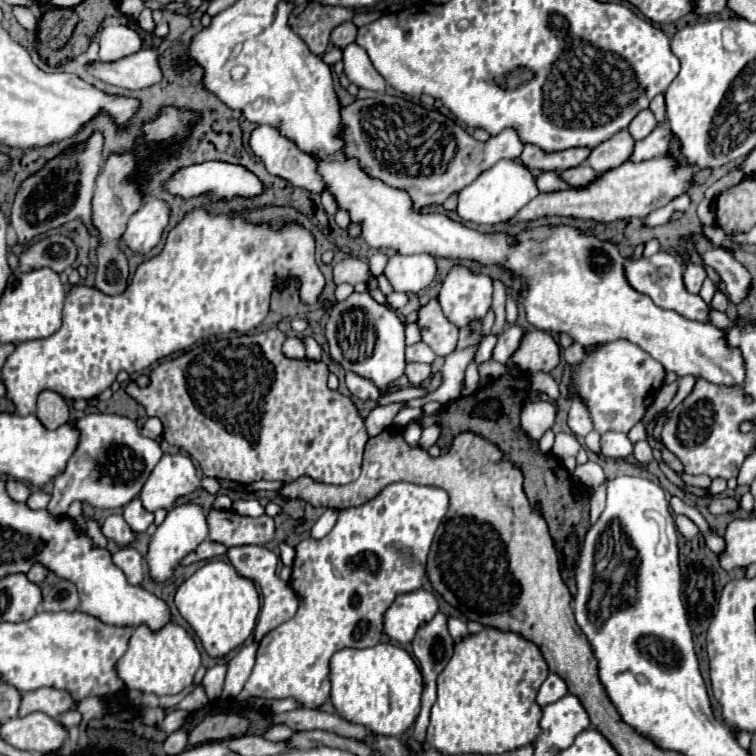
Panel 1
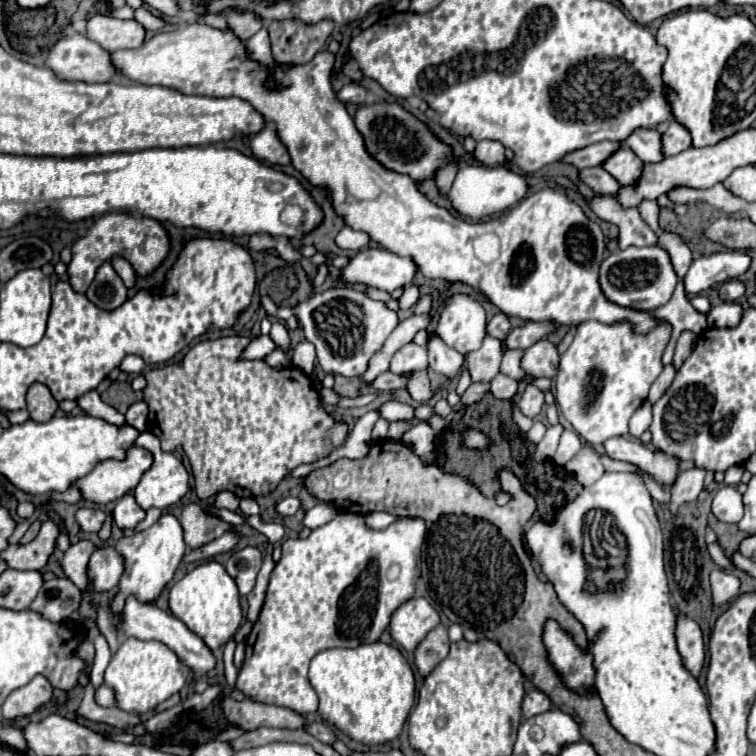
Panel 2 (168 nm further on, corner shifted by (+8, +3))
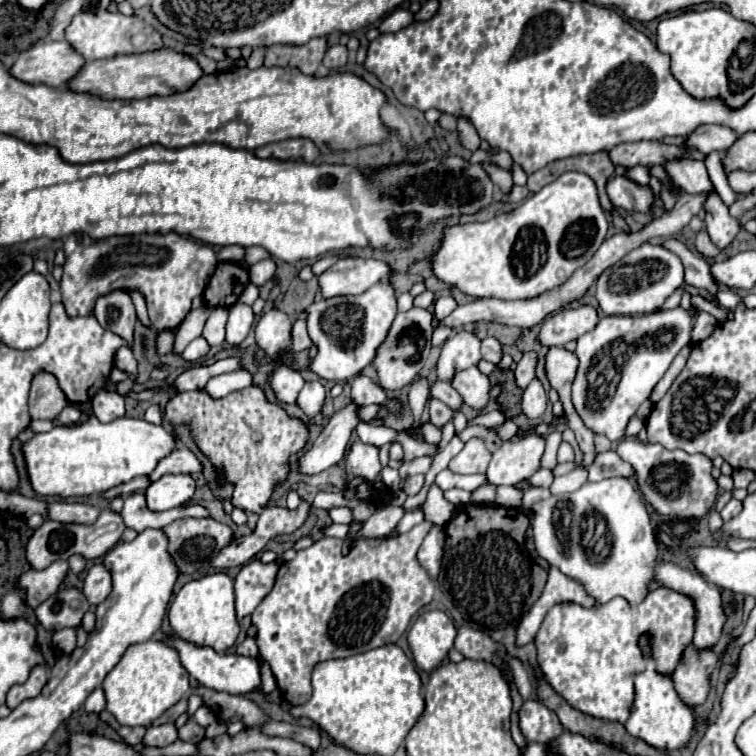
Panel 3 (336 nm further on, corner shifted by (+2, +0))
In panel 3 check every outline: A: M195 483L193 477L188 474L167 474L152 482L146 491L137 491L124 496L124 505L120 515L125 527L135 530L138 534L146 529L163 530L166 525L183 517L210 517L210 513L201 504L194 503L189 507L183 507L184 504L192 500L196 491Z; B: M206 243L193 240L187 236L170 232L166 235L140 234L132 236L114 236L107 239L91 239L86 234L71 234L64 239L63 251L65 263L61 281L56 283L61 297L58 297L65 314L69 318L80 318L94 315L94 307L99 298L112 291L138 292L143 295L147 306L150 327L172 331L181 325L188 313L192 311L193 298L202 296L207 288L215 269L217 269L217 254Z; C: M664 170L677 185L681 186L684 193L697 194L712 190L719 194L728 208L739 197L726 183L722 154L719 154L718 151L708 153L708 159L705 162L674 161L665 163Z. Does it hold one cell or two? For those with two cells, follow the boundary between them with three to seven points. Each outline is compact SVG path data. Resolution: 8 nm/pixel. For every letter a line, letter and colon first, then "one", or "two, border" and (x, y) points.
A: two, border (144, 492), (146, 506), (151, 510), (166, 510), (180, 505), (182, 507)
B: one
C: two, border (704, 162), (703, 164), (712, 184), (712, 189)

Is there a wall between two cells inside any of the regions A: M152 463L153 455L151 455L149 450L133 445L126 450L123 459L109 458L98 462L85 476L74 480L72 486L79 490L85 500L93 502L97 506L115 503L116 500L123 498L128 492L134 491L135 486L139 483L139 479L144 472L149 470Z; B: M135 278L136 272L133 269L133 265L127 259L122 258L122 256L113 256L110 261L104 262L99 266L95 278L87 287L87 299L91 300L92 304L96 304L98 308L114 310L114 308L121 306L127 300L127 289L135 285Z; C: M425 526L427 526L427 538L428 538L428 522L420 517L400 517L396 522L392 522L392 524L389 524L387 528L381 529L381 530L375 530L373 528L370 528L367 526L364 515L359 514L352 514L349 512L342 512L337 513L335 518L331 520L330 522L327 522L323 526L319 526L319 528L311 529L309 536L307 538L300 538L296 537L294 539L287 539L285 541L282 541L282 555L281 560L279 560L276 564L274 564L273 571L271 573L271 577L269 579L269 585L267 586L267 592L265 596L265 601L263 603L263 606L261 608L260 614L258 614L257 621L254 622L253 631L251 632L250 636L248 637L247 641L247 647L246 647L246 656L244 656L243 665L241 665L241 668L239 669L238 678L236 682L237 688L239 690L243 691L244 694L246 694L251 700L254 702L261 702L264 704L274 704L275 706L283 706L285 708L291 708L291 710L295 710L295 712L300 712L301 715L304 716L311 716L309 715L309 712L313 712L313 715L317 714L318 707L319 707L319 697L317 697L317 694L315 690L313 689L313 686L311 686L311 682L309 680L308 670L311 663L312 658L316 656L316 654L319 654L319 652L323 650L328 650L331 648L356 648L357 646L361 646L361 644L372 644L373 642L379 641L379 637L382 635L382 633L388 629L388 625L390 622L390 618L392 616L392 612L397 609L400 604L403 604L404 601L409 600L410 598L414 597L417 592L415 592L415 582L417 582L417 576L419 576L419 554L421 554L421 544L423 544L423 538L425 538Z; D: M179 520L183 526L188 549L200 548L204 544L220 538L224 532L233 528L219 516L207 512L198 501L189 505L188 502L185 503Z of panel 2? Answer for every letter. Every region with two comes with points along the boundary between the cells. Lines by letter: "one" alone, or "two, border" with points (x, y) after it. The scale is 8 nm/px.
A: one
B: two, border (110, 260), (112, 268), (127, 288)
C: one
D: one

